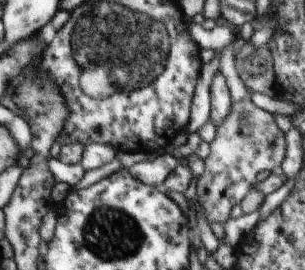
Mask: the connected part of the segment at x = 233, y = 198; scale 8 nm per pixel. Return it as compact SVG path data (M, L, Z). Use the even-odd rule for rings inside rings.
M230 43L221 50L218 68L218 72L225 78L229 92L230 114L219 122L219 126L214 126L215 137L209 143L210 152L204 160L203 175L196 178L196 200L208 224L218 222L223 225L230 218L231 208L239 205L254 187L255 176L264 170L278 171L285 152L284 133L277 128L273 115L249 102L247 90L235 70L233 56Z

